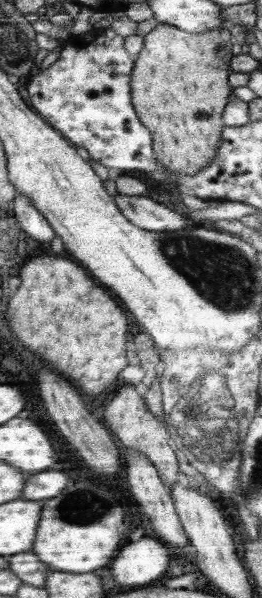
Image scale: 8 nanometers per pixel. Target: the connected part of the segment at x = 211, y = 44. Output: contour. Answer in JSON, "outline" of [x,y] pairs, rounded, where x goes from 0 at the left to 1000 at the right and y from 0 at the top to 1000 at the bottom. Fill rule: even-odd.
{"outline":[[[611,38],[546,60],[546,84],[515,95],[504,119],[504,171],[538,206],[588,229],[599,273],[683,293],[744,293],[832,263],[847,242],[851,202],[866,166],[882,166],[882,145],[866,139],[882,95],[878,45],[798,48],[779,55],[721,55],[656,42]]]}

